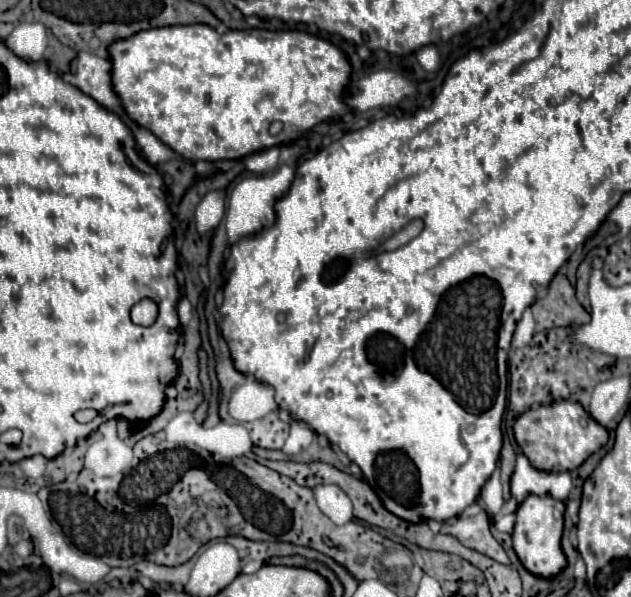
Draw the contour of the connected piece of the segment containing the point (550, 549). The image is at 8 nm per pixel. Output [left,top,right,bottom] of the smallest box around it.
[513,496,567,578]

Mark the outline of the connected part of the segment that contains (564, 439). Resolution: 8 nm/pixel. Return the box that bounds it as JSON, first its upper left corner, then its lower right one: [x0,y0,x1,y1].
[513,400,609,472]

